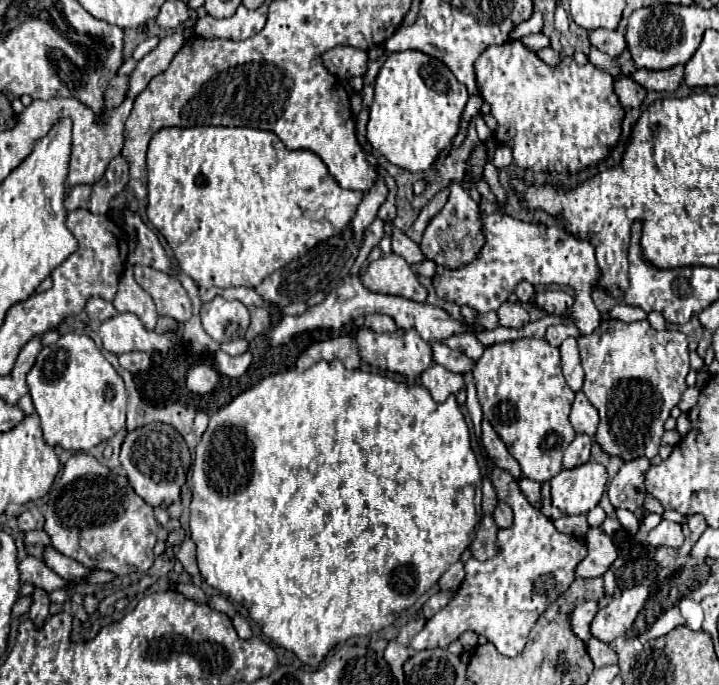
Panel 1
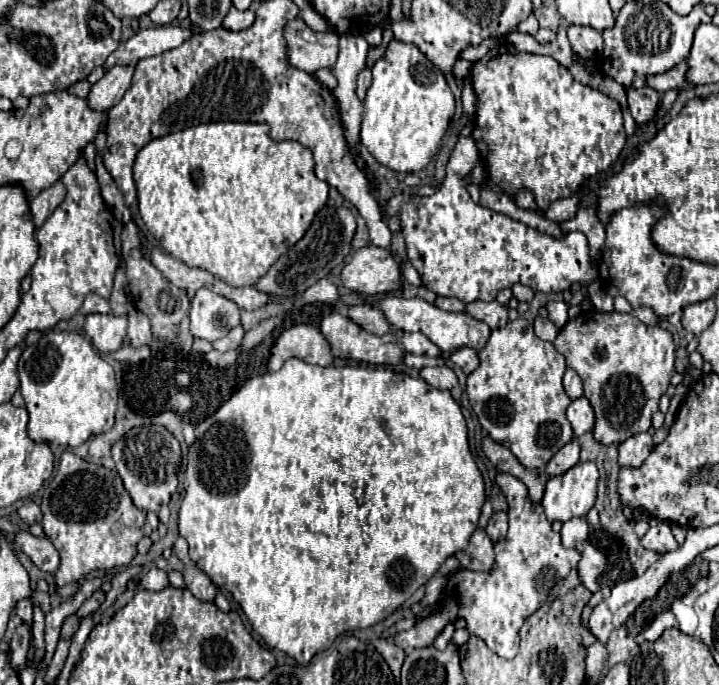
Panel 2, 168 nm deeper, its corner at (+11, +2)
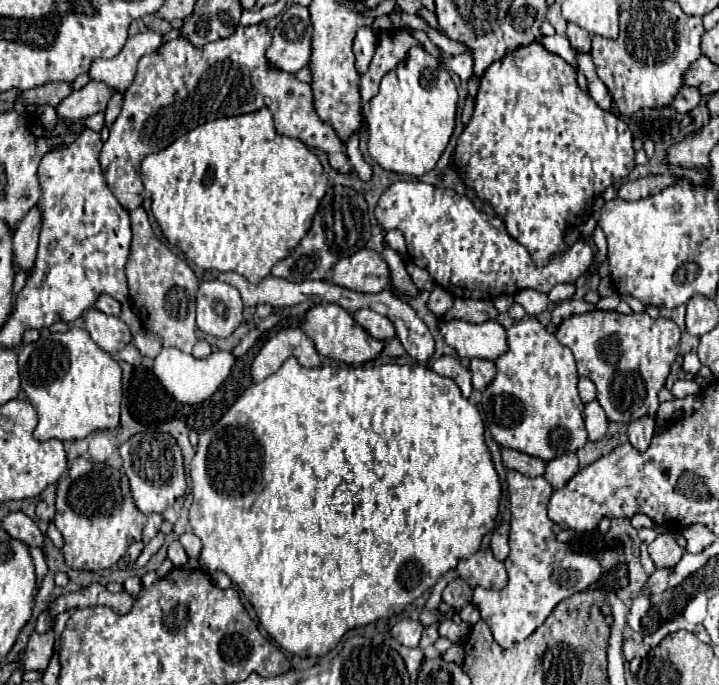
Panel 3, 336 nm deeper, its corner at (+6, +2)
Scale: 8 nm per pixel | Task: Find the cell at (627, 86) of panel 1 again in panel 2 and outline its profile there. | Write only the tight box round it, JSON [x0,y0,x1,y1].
[628,87,660,125]

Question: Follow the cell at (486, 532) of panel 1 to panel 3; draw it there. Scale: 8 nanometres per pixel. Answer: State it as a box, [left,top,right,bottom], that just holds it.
[457,549,507,589]

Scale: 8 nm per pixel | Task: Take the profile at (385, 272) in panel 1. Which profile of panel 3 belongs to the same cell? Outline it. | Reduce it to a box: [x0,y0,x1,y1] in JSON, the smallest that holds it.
[333,249,391,293]

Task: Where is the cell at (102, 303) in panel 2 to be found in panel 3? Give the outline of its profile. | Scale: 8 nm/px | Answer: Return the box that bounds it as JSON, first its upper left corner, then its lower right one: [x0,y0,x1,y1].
[95,295,121,315]

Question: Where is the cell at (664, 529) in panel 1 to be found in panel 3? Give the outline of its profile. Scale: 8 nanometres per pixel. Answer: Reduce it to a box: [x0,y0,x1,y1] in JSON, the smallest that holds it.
[649,533,683,567]

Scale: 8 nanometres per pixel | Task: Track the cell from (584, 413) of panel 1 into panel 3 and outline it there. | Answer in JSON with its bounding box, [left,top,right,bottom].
[583,401,609,441]

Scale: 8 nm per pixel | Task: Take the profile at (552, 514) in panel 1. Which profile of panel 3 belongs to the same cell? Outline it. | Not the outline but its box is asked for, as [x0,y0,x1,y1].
[501,449,545,477]

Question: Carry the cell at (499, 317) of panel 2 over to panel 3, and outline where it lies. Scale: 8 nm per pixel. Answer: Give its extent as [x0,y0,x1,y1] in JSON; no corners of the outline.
[445,299,499,323]

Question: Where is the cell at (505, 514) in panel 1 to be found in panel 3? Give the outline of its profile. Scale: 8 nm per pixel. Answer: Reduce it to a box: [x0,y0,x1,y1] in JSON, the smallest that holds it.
[491,521,509,561]

